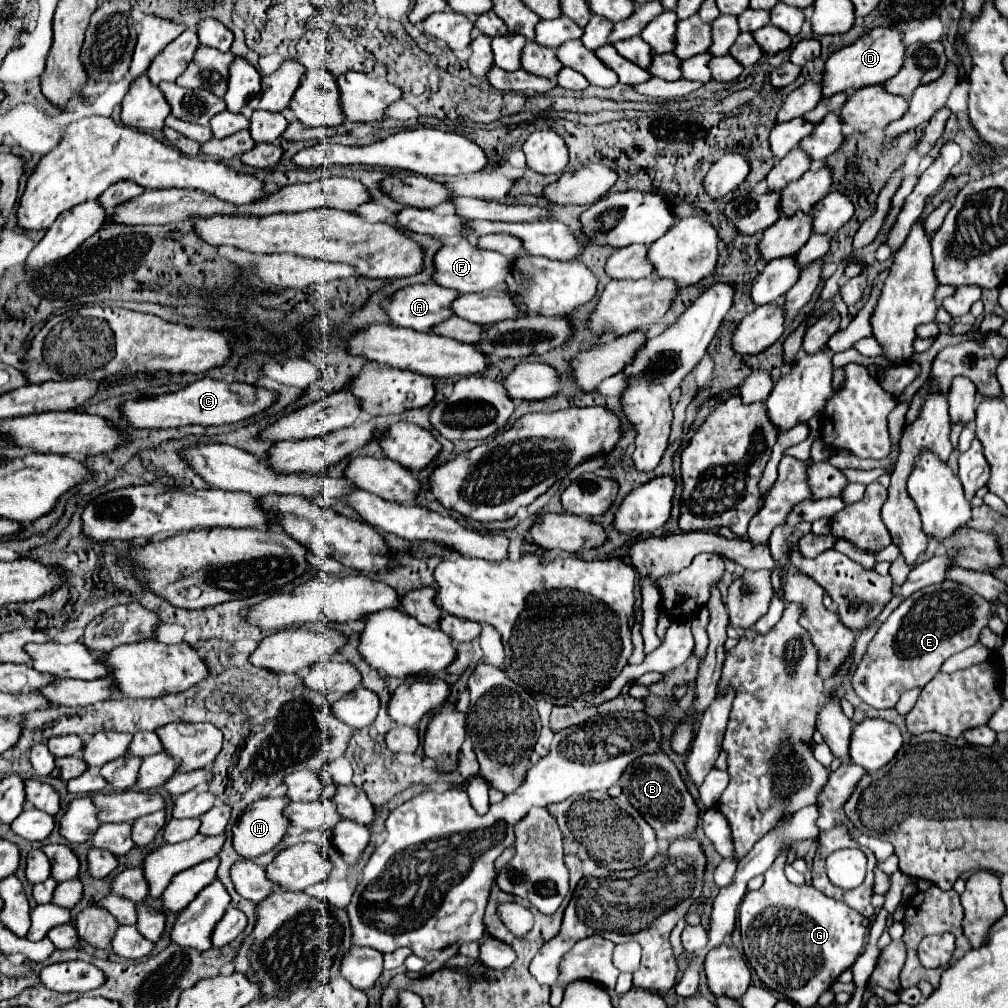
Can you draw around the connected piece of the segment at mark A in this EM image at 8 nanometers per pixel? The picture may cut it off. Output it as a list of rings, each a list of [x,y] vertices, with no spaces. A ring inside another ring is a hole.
[[[411,285],[399,289],[389,297],[385,313],[395,327],[407,327],[415,331],[431,331],[435,323],[451,317],[451,299],[457,291],[431,285]]]

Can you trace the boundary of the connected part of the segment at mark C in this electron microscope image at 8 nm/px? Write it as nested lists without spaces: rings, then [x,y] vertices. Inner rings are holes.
[[[205,377],[175,393],[137,399],[137,401],[125,401],[121,405],[121,413],[125,415],[129,425],[139,429],[143,427],[167,429],[167,427],[183,427],[191,423],[225,425],[225,423],[237,423],[251,415],[257,415],[259,411],[267,409],[275,399],[277,399],[277,393],[249,385],[249,383],[225,383],[225,381]]]

